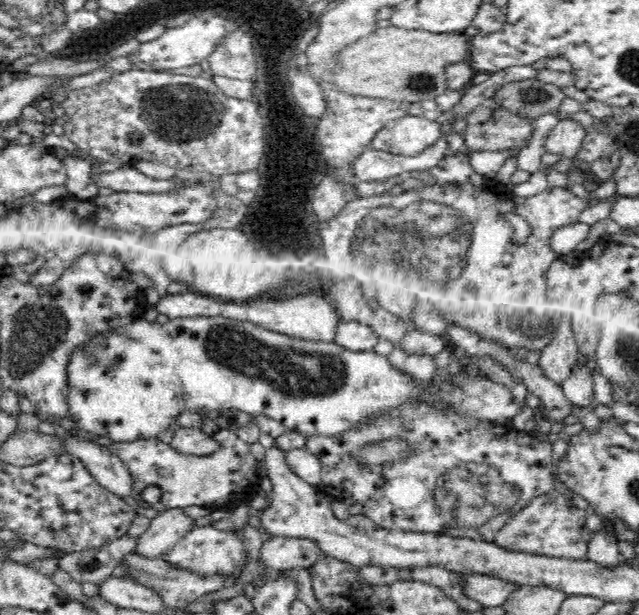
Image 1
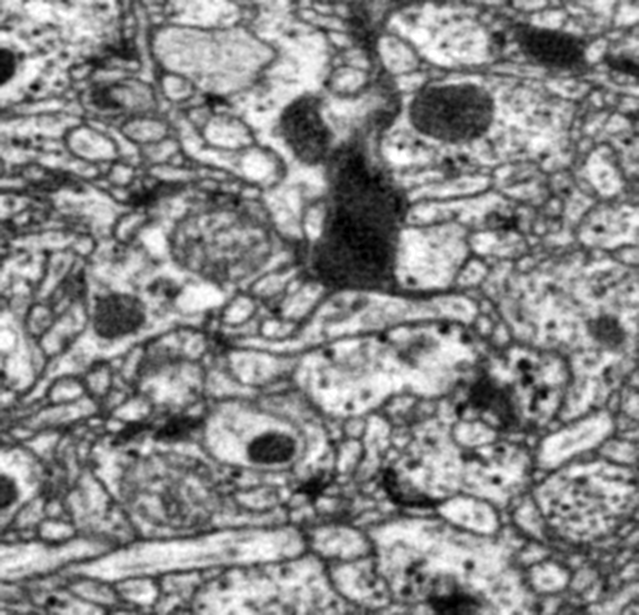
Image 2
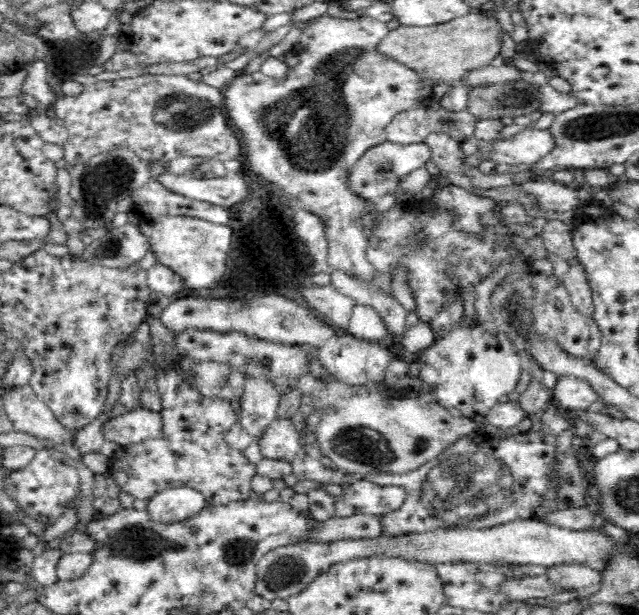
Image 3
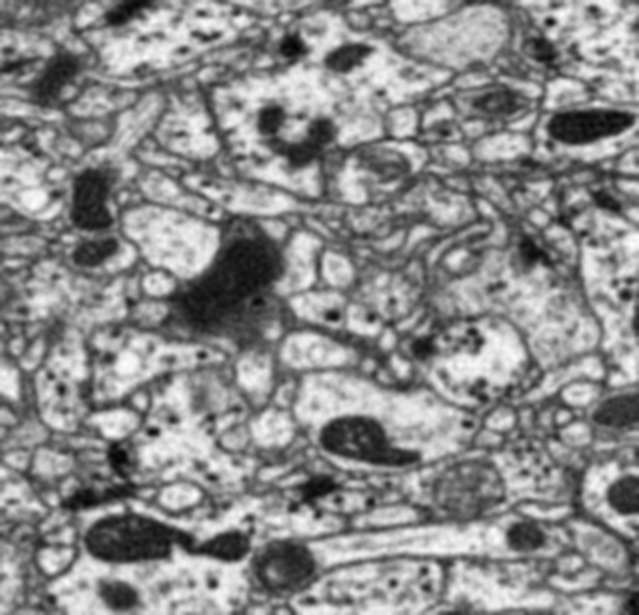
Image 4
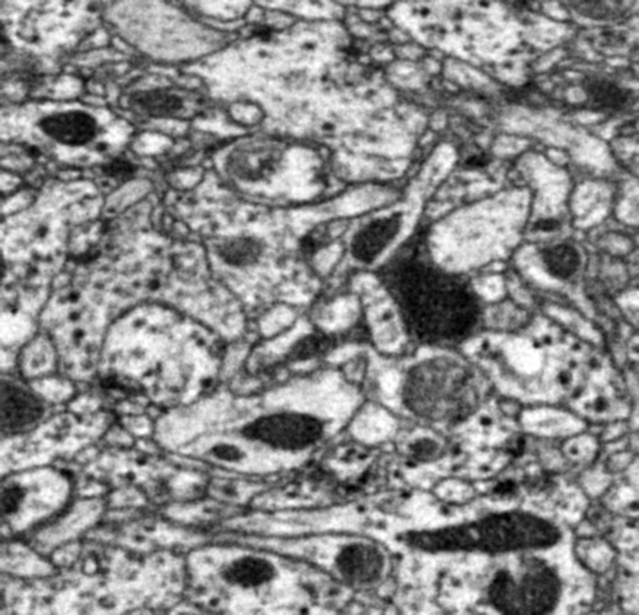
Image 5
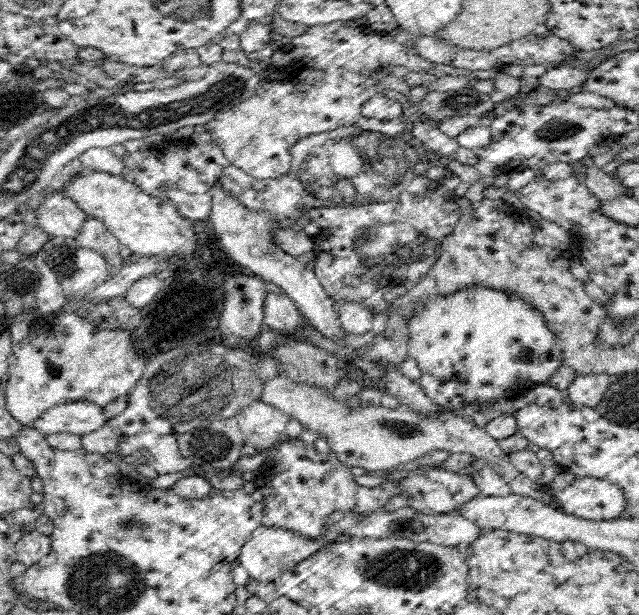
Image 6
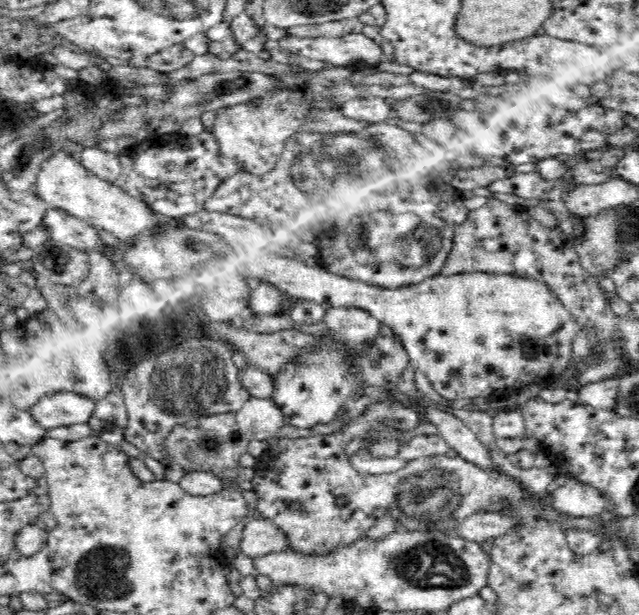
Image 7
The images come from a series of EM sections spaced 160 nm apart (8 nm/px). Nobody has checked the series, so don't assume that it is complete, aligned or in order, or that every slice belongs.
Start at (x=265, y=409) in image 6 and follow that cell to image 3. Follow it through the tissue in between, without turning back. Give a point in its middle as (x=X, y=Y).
(x=280, y=441)

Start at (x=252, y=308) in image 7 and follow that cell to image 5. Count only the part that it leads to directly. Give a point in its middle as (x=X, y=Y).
(x=332, y=318)

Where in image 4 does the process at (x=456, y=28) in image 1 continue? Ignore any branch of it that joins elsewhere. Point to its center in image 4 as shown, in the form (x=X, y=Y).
(x=412, y=5)

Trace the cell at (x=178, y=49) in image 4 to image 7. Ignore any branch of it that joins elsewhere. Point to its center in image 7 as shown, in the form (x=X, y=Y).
(x=144, y=0)

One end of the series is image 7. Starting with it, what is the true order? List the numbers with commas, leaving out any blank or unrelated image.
7, 6, 5, 4, 3, 2, 1

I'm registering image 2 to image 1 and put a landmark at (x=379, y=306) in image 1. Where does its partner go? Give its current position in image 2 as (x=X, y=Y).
(x=266, y=306)

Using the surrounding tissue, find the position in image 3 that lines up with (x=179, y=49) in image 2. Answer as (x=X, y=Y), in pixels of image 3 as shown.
(x=459, y=49)

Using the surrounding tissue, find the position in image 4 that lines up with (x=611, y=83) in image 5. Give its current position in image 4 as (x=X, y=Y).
(x=27, y=83)

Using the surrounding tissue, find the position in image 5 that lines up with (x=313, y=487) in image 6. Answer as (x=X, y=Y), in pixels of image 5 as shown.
(x=325, y=487)

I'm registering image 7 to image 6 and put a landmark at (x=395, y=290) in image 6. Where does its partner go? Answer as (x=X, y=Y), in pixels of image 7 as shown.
(x=401, y=287)

